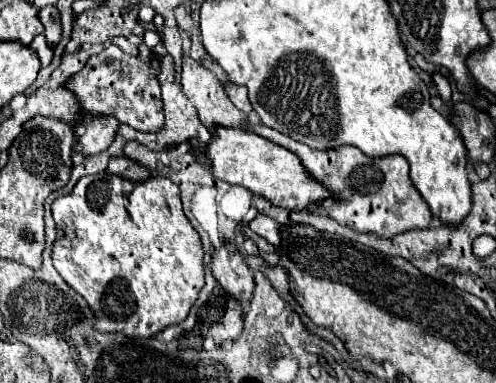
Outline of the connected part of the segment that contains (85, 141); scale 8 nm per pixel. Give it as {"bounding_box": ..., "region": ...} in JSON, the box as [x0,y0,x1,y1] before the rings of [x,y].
{"bounding_box":[79,115,121,155],"region":[[[99,115],[99,117],[87,119],[83,135],[79,139],[85,155],[97,155],[97,153],[105,151],[105,147],[109,147],[109,143],[113,143],[119,125],[121,123],[117,123],[117,119],[113,119],[113,115]]]}

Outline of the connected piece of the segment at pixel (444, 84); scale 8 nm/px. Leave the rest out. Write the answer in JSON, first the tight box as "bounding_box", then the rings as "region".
{"bounding_box":[433,73,451,107],"region":[[[435,73],[435,75],[433,75],[433,81],[435,81],[437,91],[439,91],[441,99],[445,101],[445,105],[451,107],[451,105],[449,105],[449,99],[451,99],[451,85],[449,85],[449,79],[443,77],[443,75],[439,75],[439,73]]]}

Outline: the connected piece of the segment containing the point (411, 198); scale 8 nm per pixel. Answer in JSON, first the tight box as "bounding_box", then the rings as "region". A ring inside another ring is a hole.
{"bounding_box":[255,125,433,237],"region":[[[265,125],[255,127],[255,133],[271,139],[281,147],[289,147],[289,151],[301,157],[311,177],[315,177],[317,181],[327,185],[329,191],[335,193],[335,199],[323,201],[319,209],[325,209],[339,223],[349,225],[351,229],[361,233],[375,233],[379,237],[395,237],[411,229],[429,227],[433,213],[429,211],[429,205],[421,199],[421,193],[413,187],[409,179],[409,163],[403,155],[385,155],[381,159],[373,159],[367,157],[363,151],[357,151],[355,147],[317,151]]]}

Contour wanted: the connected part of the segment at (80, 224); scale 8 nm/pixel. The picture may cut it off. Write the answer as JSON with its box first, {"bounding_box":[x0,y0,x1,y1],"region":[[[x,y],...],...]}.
{"bounding_box":[51,171,205,337],"region":[[[107,171],[97,173],[97,175],[89,175],[87,179],[81,179],[69,195],[57,197],[51,205],[51,211],[53,211],[53,219],[55,219],[57,227],[61,227],[65,231],[65,235],[53,243],[55,269],[95,311],[95,315],[99,317],[97,323],[95,323],[97,331],[103,331],[103,333],[119,331],[119,333],[125,333],[129,337],[153,337],[161,329],[165,329],[169,325],[175,325],[175,323],[181,323],[187,317],[191,305],[197,301],[197,295],[203,287],[203,277],[205,277],[203,247],[201,247],[201,239],[199,239],[197,231],[191,227],[189,219],[183,213],[181,199],[179,199],[179,187],[169,177],[159,177],[157,175],[157,177],[149,177],[145,183],[129,183],[127,179],[121,179],[119,175],[109,175]]]}

